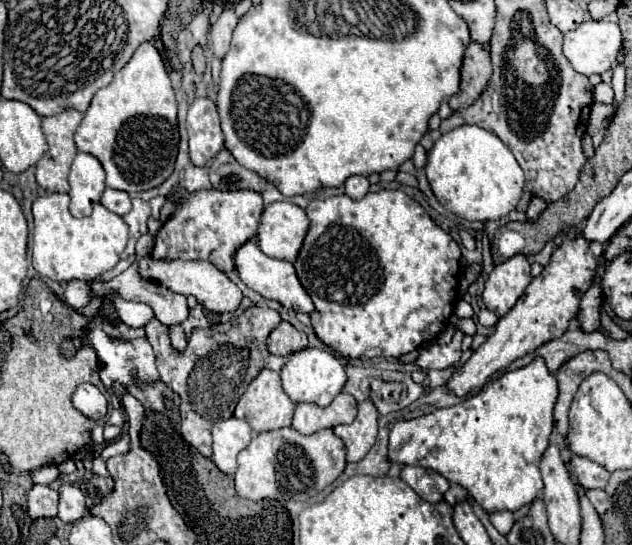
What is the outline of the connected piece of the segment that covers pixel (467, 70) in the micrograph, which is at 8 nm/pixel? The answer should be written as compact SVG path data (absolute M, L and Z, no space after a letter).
M470 42L464 52L464 62L460 68L460 92L450 98L452 110L460 110L470 106L486 88L488 80L492 76L492 64L490 64L490 52L482 48L478 42Z

